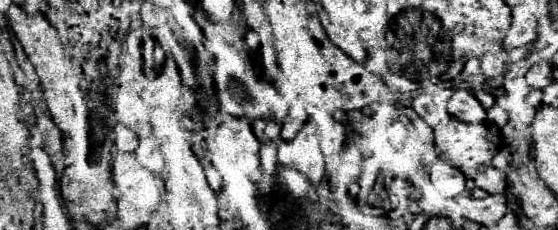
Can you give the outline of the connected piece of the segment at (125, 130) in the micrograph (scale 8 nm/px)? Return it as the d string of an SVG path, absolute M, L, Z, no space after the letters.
M115 123L113 125L113 141L119 151L133 151L137 147L137 133L121 123Z

